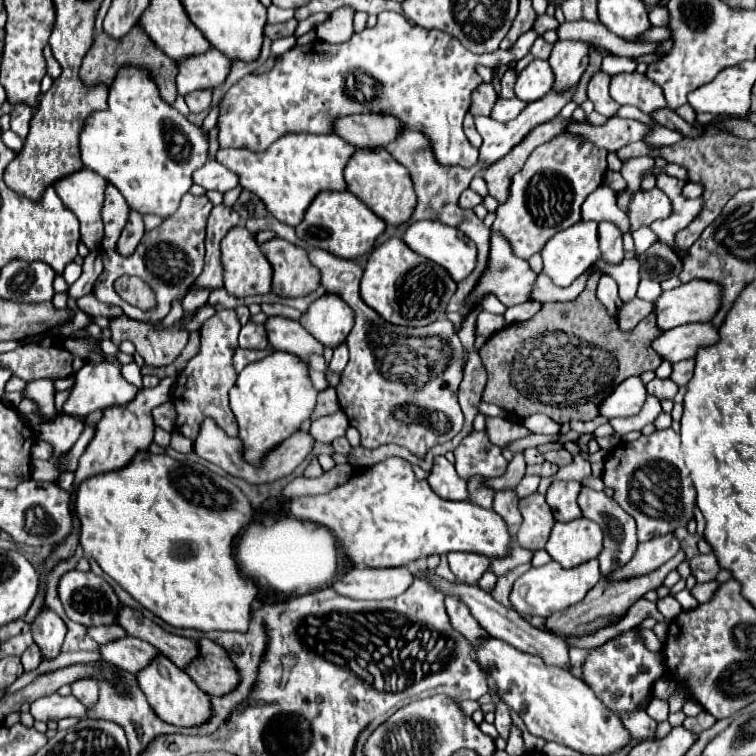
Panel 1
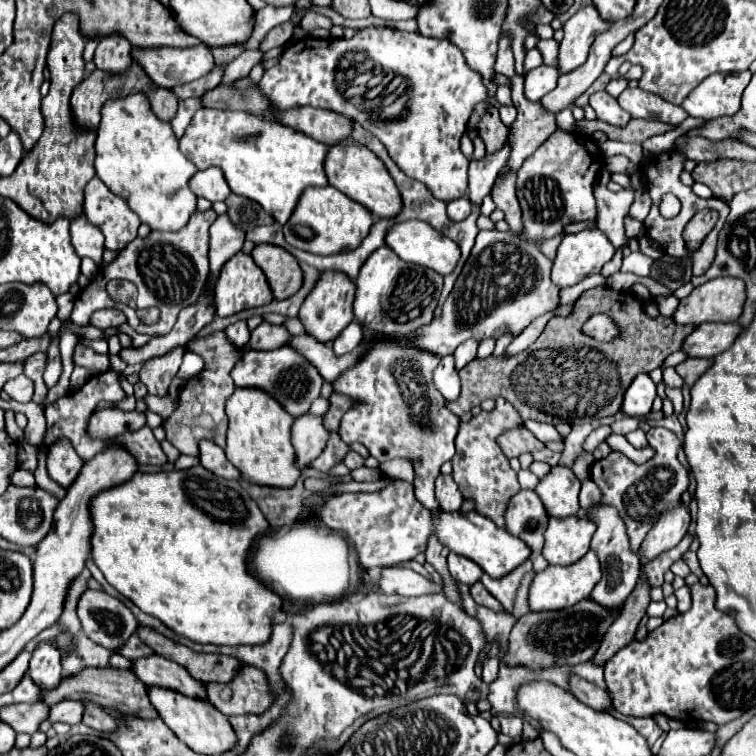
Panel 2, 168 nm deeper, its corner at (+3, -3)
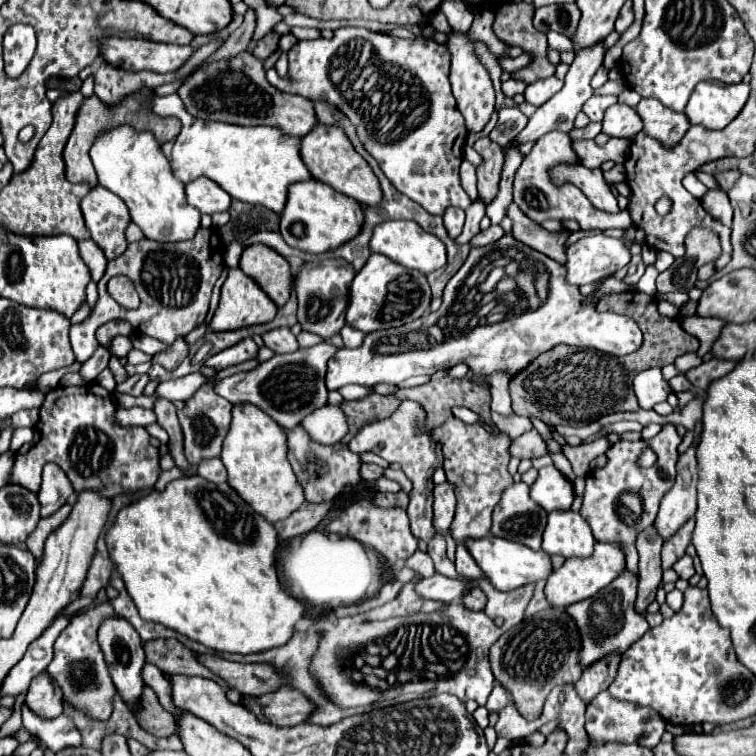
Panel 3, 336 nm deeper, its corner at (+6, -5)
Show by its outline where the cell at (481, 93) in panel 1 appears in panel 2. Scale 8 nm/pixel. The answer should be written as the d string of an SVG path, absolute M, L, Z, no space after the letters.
M488 105L486 113L480 117L478 133L480 133L482 141L486 143L486 151L490 151L490 153L498 151L504 145L506 135L508 135L508 127L500 121L498 109L494 105Z

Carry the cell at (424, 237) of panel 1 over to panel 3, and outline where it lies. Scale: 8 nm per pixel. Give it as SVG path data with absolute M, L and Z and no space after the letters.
M383 221L381 225L377 225L373 229L373 237L371 237L369 247L371 247L371 253L381 253L381 255L389 257L393 263L399 263L407 269L417 269L425 275L441 269L447 261L445 245L437 237L425 233L413 221Z

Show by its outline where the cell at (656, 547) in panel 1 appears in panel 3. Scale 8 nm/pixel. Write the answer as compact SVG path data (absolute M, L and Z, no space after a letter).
M699 439L679 457L675 485L661 499L655 527L661 533L661 537L665 537L665 539L669 539L689 517L695 515L697 483L699 483L697 457L695 457L697 443L699 443Z

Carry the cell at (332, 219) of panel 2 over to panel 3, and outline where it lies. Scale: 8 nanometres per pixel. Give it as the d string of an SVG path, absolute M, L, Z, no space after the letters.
M319 179L299 181L289 187L287 203L281 213L281 235L289 247L305 253L325 253L353 239L363 225L363 209L351 197L345 197Z

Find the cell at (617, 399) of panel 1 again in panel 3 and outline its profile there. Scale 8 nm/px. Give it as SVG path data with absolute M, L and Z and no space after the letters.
M659 367L641 371L635 377L633 389L635 389L635 395L637 395L637 401L639 401L641 409L651 409L655 403L665 401L673 393L669 381L663 377Z

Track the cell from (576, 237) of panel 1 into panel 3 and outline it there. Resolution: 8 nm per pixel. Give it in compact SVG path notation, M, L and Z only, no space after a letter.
M603 233L589 235L567 249L567 281L573 285L593 283L601 277L615 275L631 261L631 251L621 239Z

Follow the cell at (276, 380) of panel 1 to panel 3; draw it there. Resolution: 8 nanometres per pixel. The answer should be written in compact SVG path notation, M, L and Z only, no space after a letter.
M235 405L231 429L223 441L221 461L229 473L229 485L267 521L287 519L305 501L303 489L287 461L287 437L281 425L255 405Z

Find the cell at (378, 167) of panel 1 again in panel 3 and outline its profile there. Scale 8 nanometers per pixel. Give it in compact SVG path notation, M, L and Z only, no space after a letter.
M317 123L307 135L301 137L301 159L305 161L307 169L315 179L331 185L339 193L363 203L363 205L377 205L381 201L379 181L369 167L369 163L353 149L351 141L347 139L345 131L335 125Z

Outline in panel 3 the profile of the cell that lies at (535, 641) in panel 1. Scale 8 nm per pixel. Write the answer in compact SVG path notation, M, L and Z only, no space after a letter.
M607 691L599 693L593 699L593 703L589 703L585 715L587 715L585 731L589 735L591 745L621 741L621 743L637 743L641 747L653 749L661 741L661 737L665 733L665 719L657 711L653 711L649 707L643 707L643 705L633 705L629 701L609 697Z

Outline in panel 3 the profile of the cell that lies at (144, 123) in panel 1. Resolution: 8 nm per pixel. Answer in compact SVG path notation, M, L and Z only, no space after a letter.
M127 125L103 133L91 149L91 161L95 165L99 185L123 199L131 221L139 225L147 239L173 243L195 237L201 213L187 205L185 185L173 175L153 133L137 133Z

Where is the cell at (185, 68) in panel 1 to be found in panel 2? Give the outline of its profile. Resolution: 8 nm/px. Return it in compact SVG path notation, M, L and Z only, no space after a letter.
M204 43L188 49L132 49L132 57L144 67L156 85L166 89L178 87L182 83L192 83L194 79L208 75L214 67L212 51Z

